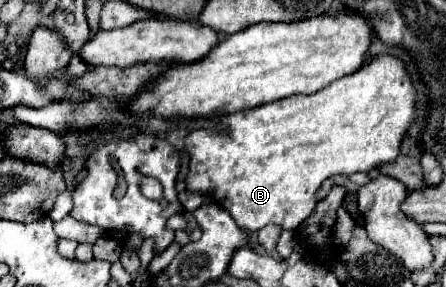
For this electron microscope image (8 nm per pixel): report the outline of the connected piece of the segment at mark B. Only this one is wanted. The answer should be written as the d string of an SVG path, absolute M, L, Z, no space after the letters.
M378 54L370 64L362 64L356 72L338 78L336 82L332 82L330 86L322 88L316 94L310 96L290 96L286 100L278 100L272 104L262 104L256 106L252 110L246 110L244 114L228 114L224 116L224 122L220 122L222 126L228 126L224 132L222 130L206 130L206 128L198 128L192 130L186 138L184 138L184 152L190 156L190 164L188 164L188 174L186 174L186 190L190 192L202 192L208 194L212 200L216 200L224 210L228 210L232 214L232 218L236 220L240 230L248 230L248 232L258 232L260 228L268 226L268 224L276 224L282 230L296 230L312 212L316 206L316 192L320 188L320 184L326 178L332 176L350 176L356 172L372 172L378 170L382 164L394 162L394 158L398 158L400 148L402 148L402 138L410 132L412 124L416 120L416 88L412 84L412 80L408 78L408 70L404 66L404 62L396 56L390 54Z

